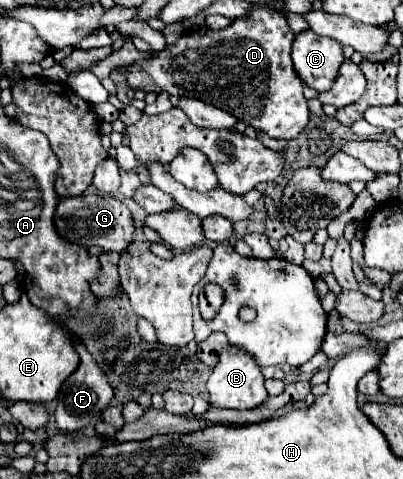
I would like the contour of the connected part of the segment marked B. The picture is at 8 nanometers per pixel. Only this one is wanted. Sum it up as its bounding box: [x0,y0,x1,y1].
[208,346,268,410]

